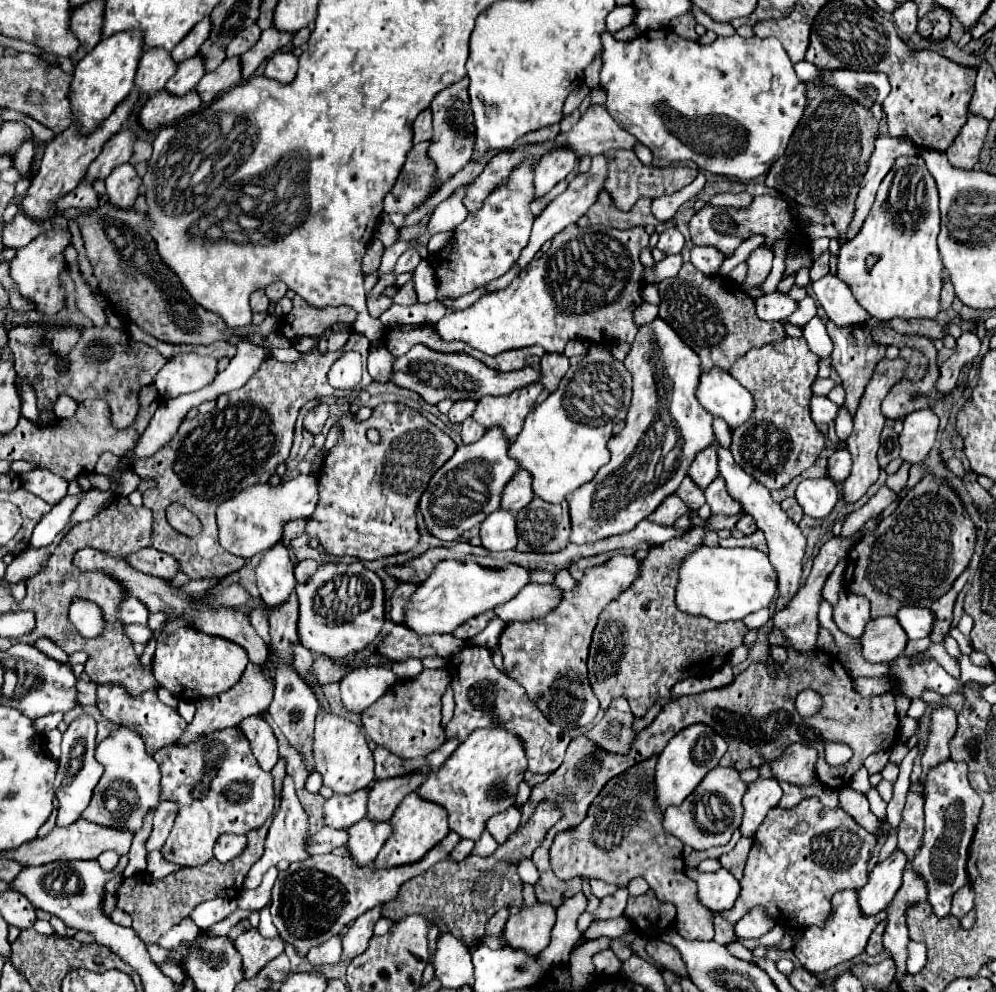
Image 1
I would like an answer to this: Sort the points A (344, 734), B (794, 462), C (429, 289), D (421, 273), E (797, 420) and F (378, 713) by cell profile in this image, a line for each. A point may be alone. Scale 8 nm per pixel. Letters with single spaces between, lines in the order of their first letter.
A
B E
C D
F

